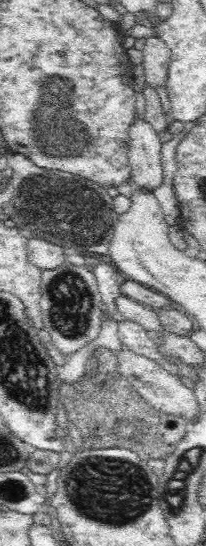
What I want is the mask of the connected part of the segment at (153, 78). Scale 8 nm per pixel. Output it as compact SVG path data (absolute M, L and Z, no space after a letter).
M154 34L145 37L145 47L142 51L147 85L153 88L163 87L167 79L167 65L169 65L171 50L158 35Z

